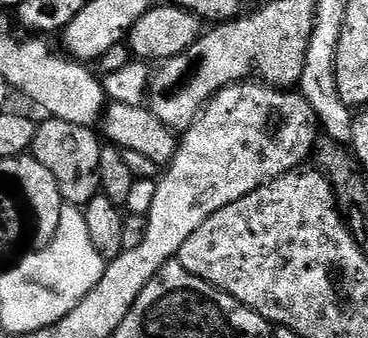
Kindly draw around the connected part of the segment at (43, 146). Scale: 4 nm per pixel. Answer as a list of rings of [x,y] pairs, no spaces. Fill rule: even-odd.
[[[44,117],[42,121],[36,125],[30,153],[37,160],[41,160],[41,164],[45,164],[49,172],[53,172],[57,179],[57,188],[61,188],[61,196],[66,205],[80,208],[87,206],[101,194],[99,169],[103,146],[99,142],[100,135],[95,135],[96,131],[90,126],[69,124],[69,120]]]

